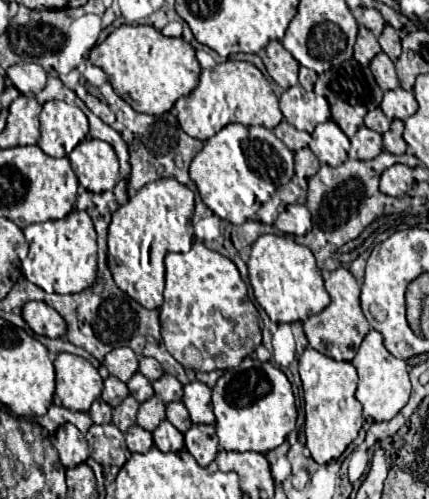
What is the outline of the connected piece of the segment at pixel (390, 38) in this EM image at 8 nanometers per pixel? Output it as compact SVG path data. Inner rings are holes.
M389 24L385 26L383 34L379 36L379 44L381 44L383 52L385 52L391 60L397 60L397 58L399 58L399 54L401 54L401 40L399 40L399 36L397 36L397 32L395 32L393 26L389 26Z

